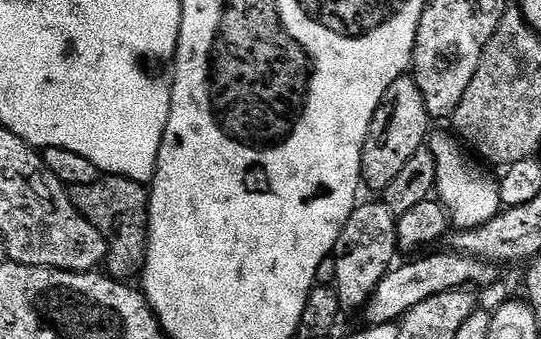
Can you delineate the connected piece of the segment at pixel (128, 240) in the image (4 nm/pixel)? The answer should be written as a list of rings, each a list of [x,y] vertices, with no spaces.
[[[102,176],[87,187],[69,189],[69,198],[82,216],[86,217],[99,232],[105,236],[109,245],[107,273],[115,281],[132,282],[133,276],[140,274],[145,267],[145,253],[149,250],[149,189],[140,181],[132,181],[130,177]]]

